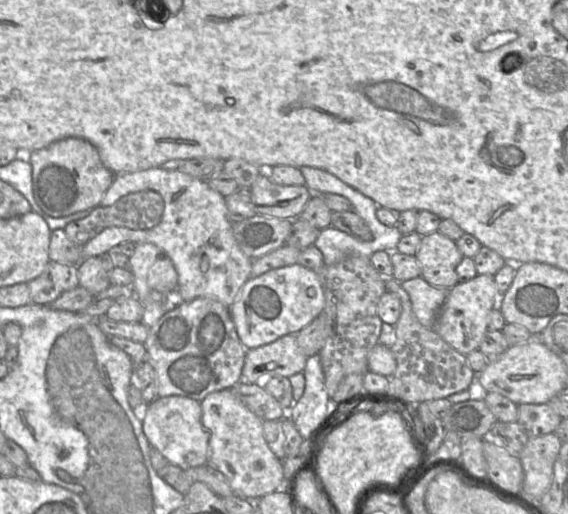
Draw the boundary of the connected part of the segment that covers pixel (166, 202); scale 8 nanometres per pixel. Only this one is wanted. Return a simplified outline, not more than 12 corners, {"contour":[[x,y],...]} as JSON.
{"contour":[[175,166],[115,175],[127,224],[81,248],[166,251],[182,300],[231,307],[254,259],[224,197]]}

